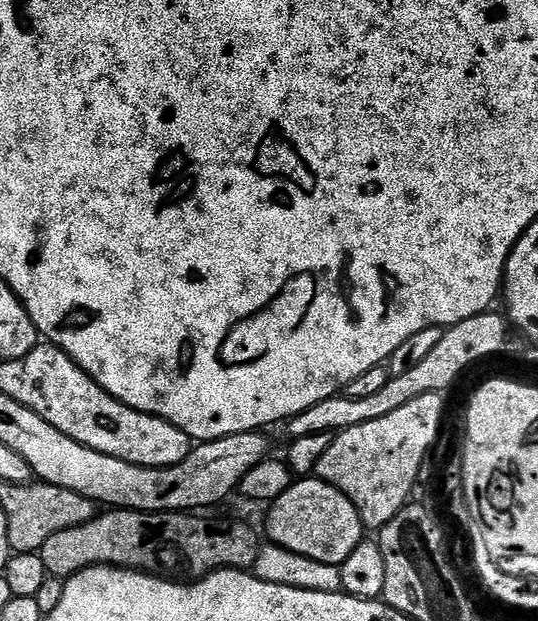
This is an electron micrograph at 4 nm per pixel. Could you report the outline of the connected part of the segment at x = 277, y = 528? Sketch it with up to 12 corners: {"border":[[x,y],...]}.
{"border":[[298,479],[269,506],[269,540],[341,566],[364,539],[352,499]]}

